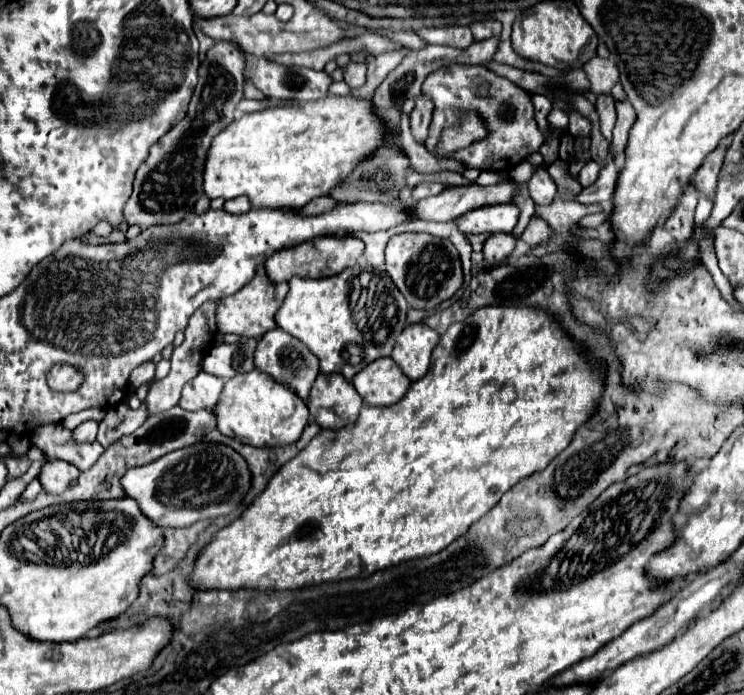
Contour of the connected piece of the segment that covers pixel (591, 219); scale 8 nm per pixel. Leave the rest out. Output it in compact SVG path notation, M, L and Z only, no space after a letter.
M601 211L601 213L595 213L595 215L583 217L583 219L579 221L579 225L583 225L583 227L597 227L597 225L601 225L603 221L607 221L607 217L609 217L609 213Z

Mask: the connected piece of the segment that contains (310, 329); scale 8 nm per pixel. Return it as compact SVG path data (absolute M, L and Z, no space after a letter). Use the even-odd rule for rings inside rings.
M345 269L343 273L325 279L293 277L289 281L289 293L275 315L277 327L301 339L317 355L323 373L341 373L347 381L351 381L351 377L357 375L373 359L387 355L385 345L367 341L351 317L349 293L353 277L353 269Z

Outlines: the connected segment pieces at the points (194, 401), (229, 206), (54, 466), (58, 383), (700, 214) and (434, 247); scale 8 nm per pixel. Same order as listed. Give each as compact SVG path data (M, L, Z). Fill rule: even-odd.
M199 371L185 387L179 405L185 407L187 411L197 411L197 409L213 409L217 405L217 399L223 389L223 379L209 375L205 371Z
M241 195L241 197L237 197L237 199L225 201L225 209L227 209L229 213L245 213L245 211L251 209L251 203L249 203L249 199L247 199L245 195Z
M61 459L47 461L39 473L39 481L43 489L51 495L59 495L67 491L77 481L77 477L79 477L79 469Z
M57 365L49 373L49 385L55 391L71 391L71 389L77 389L81 383L83 383L83 375L69 365Z
M700 198L695 211L694 221L695 224L701 226L710 216L713 203L706 198Z
M429 233L393 235L385 249L385 265L393 283L413 309L433 309L441 301L453 297L463 283L461 261L453 243Z

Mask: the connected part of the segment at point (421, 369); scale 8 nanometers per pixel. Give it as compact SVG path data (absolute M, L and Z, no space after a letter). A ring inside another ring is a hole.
M411 323L395 339L393 361L399 363L401 371L411 381L417 381L427 375L429 357L437 343L439 343L437 331L433 331L425 323Z

